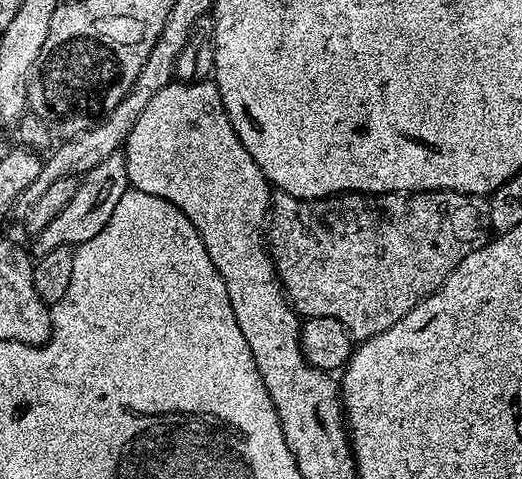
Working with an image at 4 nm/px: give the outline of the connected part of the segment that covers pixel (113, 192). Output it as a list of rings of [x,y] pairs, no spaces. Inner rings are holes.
[[[122,152],[109,155],[109,159],[97,163],[93,171],[82,174],[77,195],[69,199],[68,205],[61,210],[61,215],[57,215],[57,219],[53,219],[53,223],[49,223],[45,231],[34,234],[33,241],[36,249],[34,252],[42,255],[53,251],[53,247],[62,245],[74,247],[81,243],[89,243],[89,239],[93,239],[93,235],[98,235],[105,228],[105,223],[109,223],[113,210],[117,208],[117,203],[121,200],[121,195],[125,195],[127,188],[129,188],[127,164]]]

